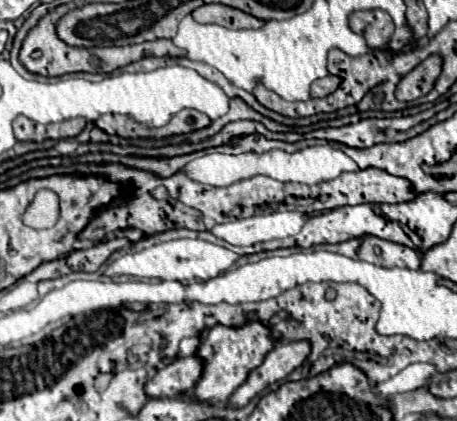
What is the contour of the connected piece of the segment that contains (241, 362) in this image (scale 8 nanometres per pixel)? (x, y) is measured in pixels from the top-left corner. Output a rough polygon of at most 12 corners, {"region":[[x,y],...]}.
{"region":[[262,322],[216,324],[198,356],[202,402],[226,404],[274,348]]}

